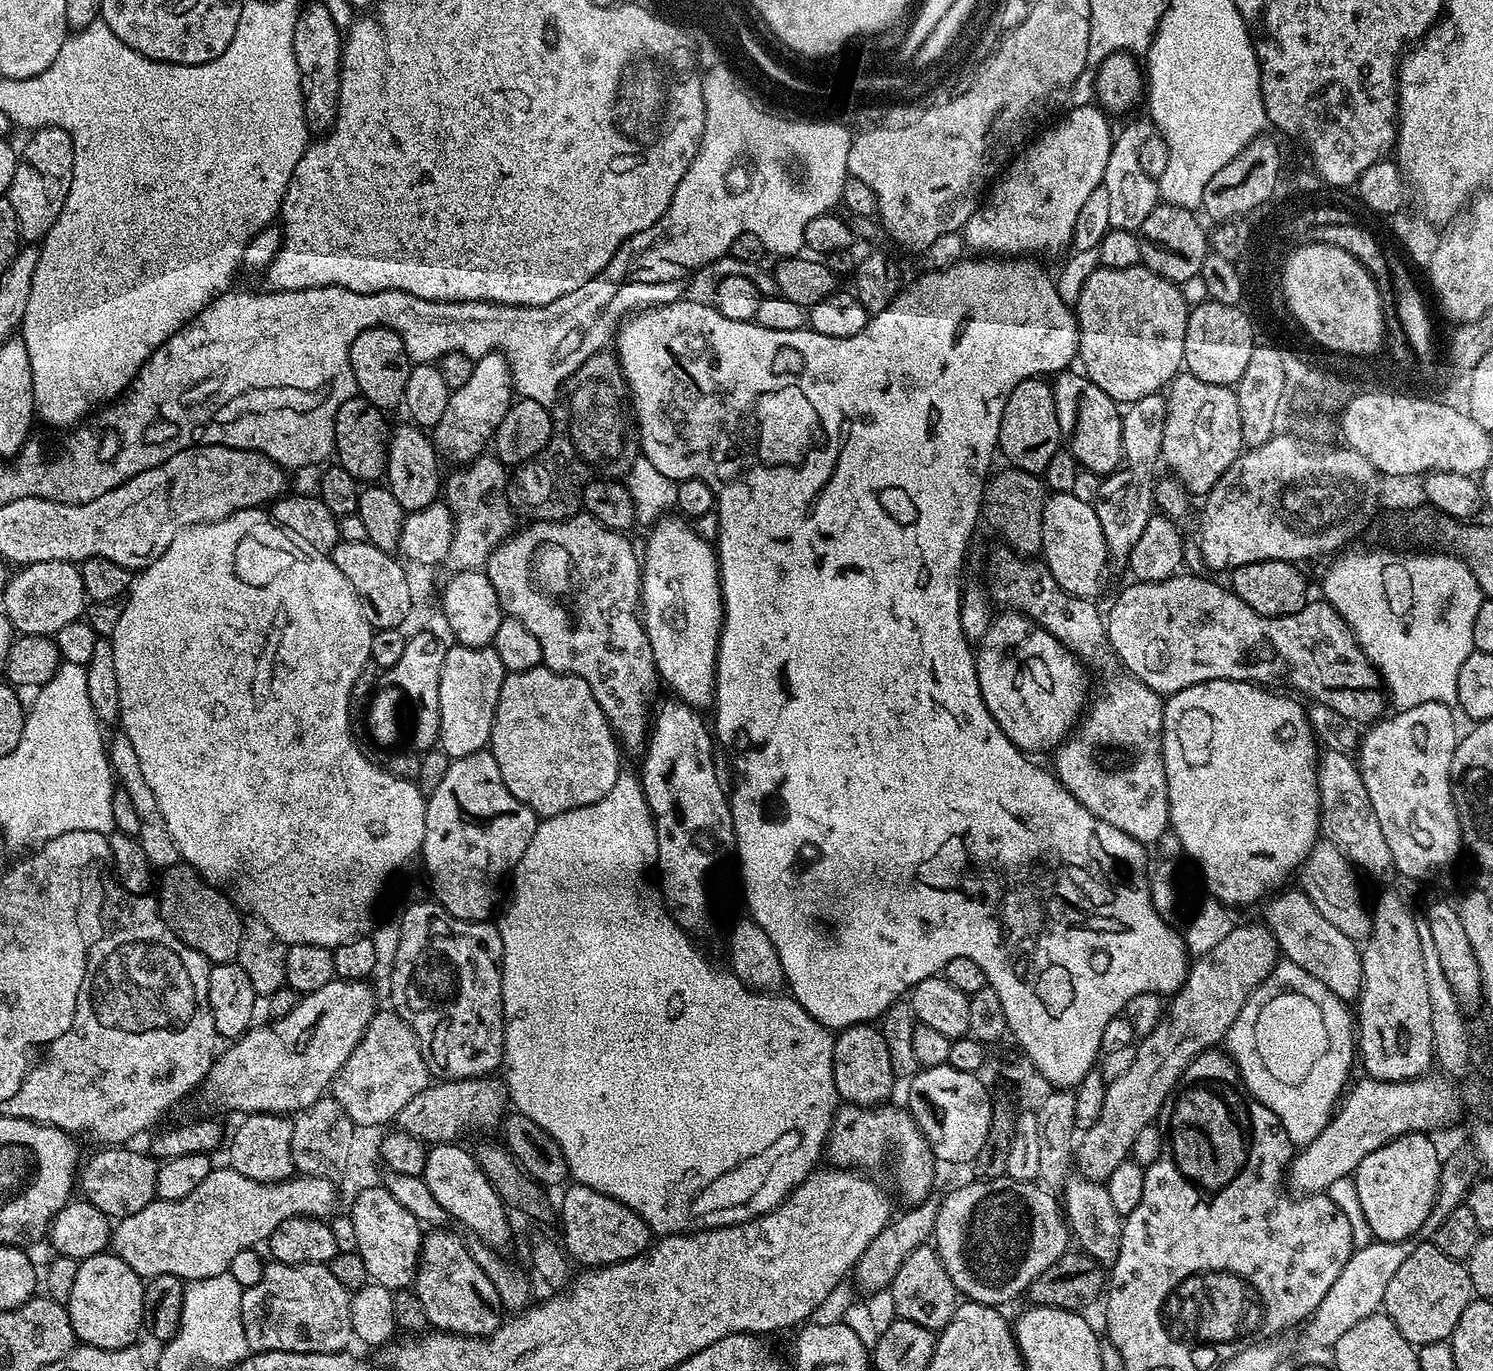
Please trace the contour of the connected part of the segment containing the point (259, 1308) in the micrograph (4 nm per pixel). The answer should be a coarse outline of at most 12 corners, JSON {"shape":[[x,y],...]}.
{"shape":[[322,1264],[244,1289],[252,1352],[343,1352],[352,1297]]}

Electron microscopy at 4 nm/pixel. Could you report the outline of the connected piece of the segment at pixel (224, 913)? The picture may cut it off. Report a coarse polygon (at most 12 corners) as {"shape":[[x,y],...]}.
{"shape":[[190,864],[163,869],[158,907],[182,943],[235,961],[242,912]]}

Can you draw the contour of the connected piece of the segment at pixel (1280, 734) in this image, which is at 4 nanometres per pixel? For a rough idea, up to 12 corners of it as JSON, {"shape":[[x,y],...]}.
{"shape":[[1247,680],[1164,700],[1168,822],[1256,904],[1321,835],[1305,705]]}

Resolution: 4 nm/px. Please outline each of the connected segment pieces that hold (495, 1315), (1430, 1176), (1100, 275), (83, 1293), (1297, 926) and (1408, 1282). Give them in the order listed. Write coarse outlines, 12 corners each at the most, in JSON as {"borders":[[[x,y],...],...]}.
{"borders":[[[452,1232],[420,1241],[414,1291],[433,1329],[487,1338],[500,1295]],[[1408,1132],[1366,1154],[1354,1195],[1376,1240],[1419,1233],[1442,1155]],[[1099,266],[1074,305],[1083,375],[1117,405],[1167,389],[1190,304]],[[105,1250],[66,1303],[77,1341],[118,1350],[142,1332],[145,1281]],[[1303,889],[1281,891],[1265,927],[1291,964],[1339,1000],[1363,991],[1357,941]],[[1417,1243],[1383,1315],[1417,1346],[1448,1340],[1474,1299],[1467,1267]]]}

